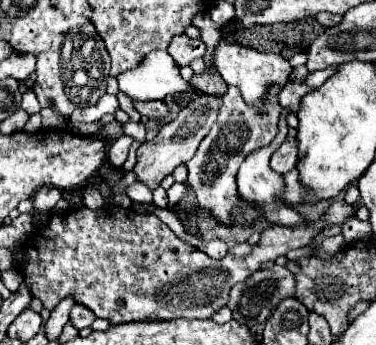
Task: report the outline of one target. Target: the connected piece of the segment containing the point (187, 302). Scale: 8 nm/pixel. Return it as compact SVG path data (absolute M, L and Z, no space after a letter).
M343 200L331 202L325 216L313 220L309 224L299 224L293 228L287 226L269 226L263 230L257 246L237 244L231 246L227 256L221 260L213 260L207 254L195 250L191 244L181 242L173 230L161 222L155 214L137 214L129 208L121 208L115 204L105 204L97 210L81 206L79 210L55 212L49 216L47 224L31 234L23 244L23 264L21 274L29 284L29 292L37 296L47 310L53 310L63 298L73 298L77 304L89 308L97 318L105 318L111 324L123 324L131 320L173 320L173 318L211 318L219 308L223 308L229 300L229 290L237 282L245 282L263 262L275 260L277 256L285 256L287 250L309 246L315 236L329 228L341 226L347 218L355 216L355 206Z

